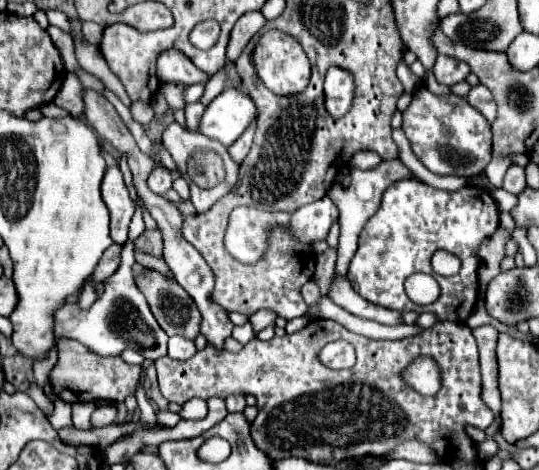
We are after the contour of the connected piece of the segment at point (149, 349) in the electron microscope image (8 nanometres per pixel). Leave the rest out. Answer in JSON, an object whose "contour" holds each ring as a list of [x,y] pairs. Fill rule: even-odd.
{"contour":[[[129,240],[121,250],[121,266],[119,270],[105,282],[103,296],[91,306],[91,310],[83,312],[79,304],[65,304],[63,308],[57,308],[53,314],[53,334],[55,338],[73,338],[89,346],[99,356],[119,356],[125,348],[141,350],[141,354],[147,360],[157,360],[167,354],[167,340],[165,332],[161,332],[161,326],[153,318],[145,296],[137,288],[131,266],[133,266],[133,242]]]}

